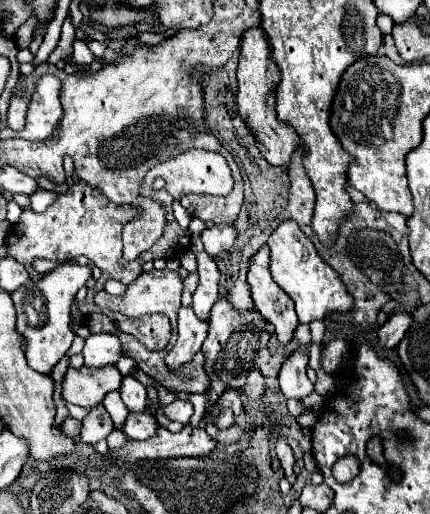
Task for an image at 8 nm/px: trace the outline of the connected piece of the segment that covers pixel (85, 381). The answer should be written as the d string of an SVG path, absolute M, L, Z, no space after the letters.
M117 366L107 368L69 368L63 378L63 400L69 404L93 408L101 404L103 396L111 390L119 390L121 374Z

